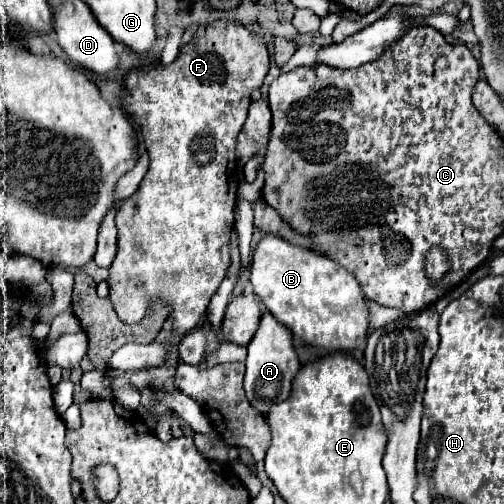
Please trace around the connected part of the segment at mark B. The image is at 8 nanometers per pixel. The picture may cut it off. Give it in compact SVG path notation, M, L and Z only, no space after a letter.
M265 236L251 260L251 284L273 318L291 330L293 336L303 338L307 344L325 350L355 350L359 338L369 336L369 300L363 296L359 282L345 268L331 258L321 256L303 246L293 246L277 236Z

